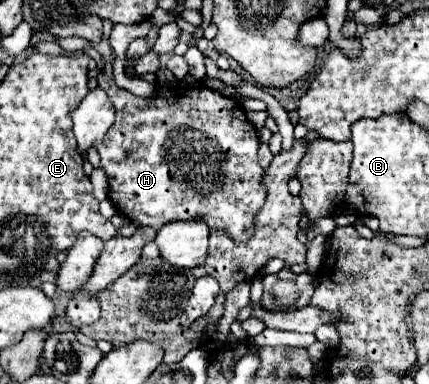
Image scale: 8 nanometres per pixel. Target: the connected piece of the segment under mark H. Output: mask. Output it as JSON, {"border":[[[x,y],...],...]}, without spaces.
{"border":[[[114,57],[104,59],[104,67],[96,79],[98,87],[108,93],[116,107],[116,121],[94,147],[100,153],[100,167],[108,177],[108,199],[118,213],[156,231],[170,221],[204,219],[210,229],[228,233],[234,243],[250,241],[254,235],[254,219],[266,199],[266,187],[262,185],[264,169],[258,165],[258,133],[246,119],[242,105],[202,83],[178,87],[178,101],[162,97],[157,88],[152,97],[136,97],[112,81],[112,63]]]}

